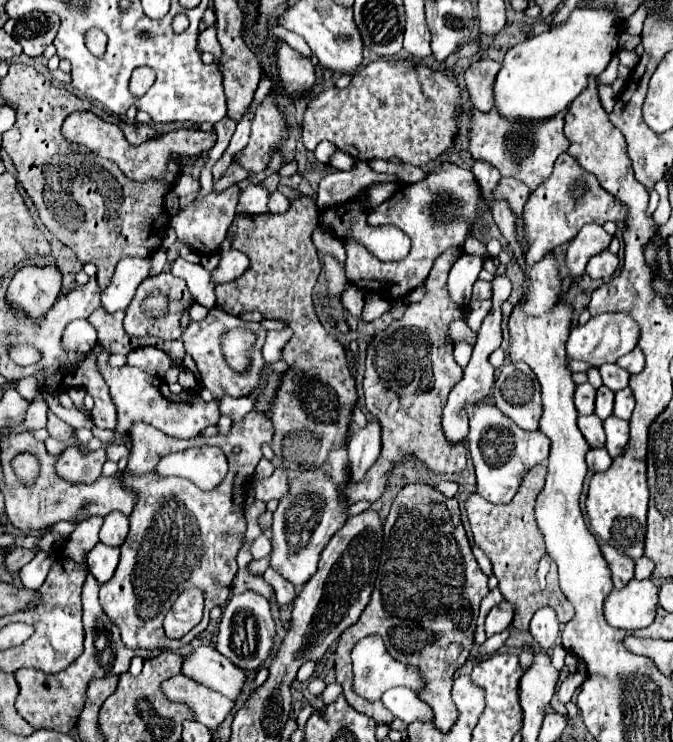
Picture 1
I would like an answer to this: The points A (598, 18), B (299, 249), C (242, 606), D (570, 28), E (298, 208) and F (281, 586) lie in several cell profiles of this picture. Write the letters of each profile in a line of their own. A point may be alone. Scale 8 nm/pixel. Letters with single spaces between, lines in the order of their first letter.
A D
B E
C
F

